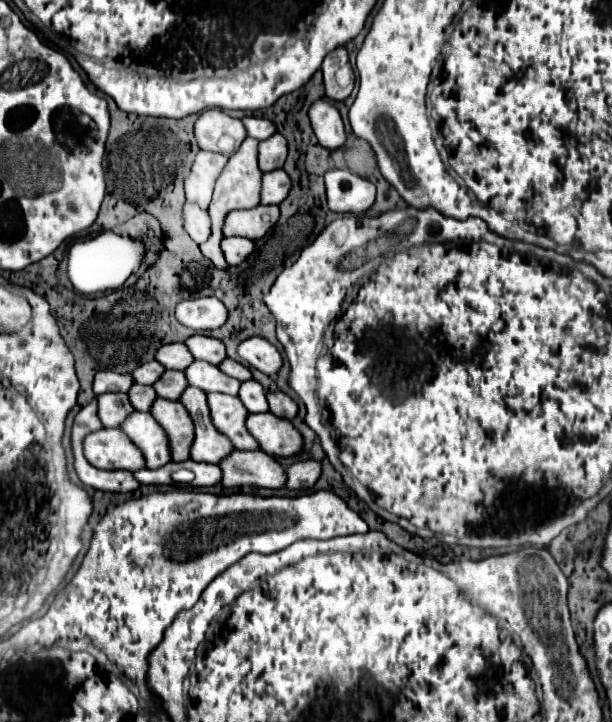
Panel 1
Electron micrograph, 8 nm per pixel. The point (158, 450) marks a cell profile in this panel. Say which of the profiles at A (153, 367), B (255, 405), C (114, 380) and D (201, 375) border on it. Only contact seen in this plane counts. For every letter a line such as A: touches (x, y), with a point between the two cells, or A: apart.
A: apart
B: apart
C: apart
D: apart

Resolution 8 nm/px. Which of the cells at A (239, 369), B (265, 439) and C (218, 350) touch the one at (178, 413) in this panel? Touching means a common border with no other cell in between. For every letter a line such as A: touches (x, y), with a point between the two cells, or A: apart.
A: apart
B: apart
C: apart

